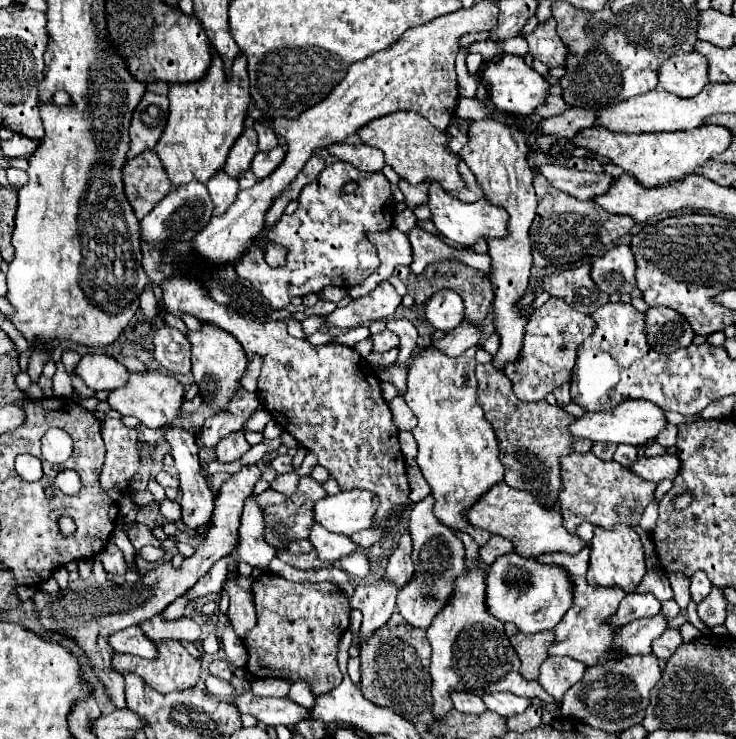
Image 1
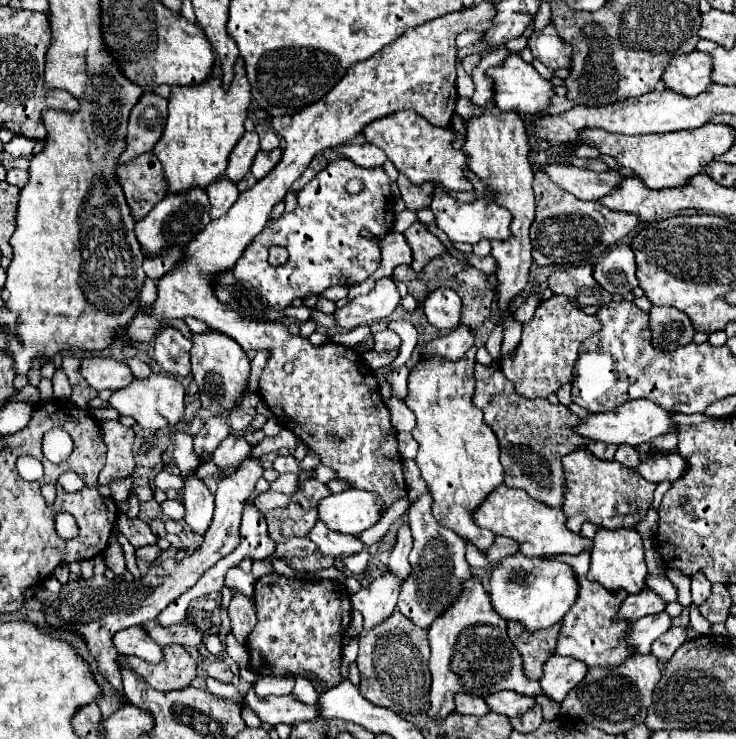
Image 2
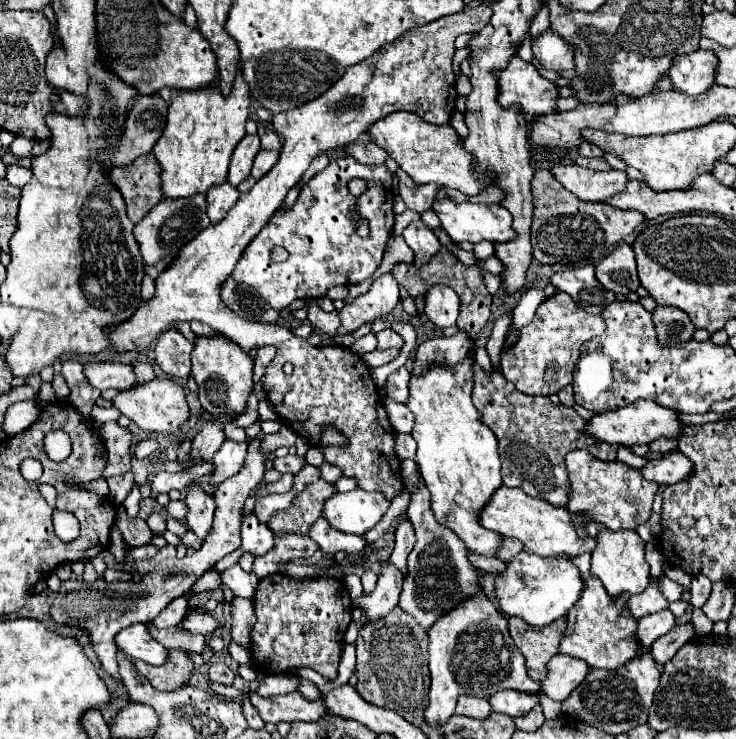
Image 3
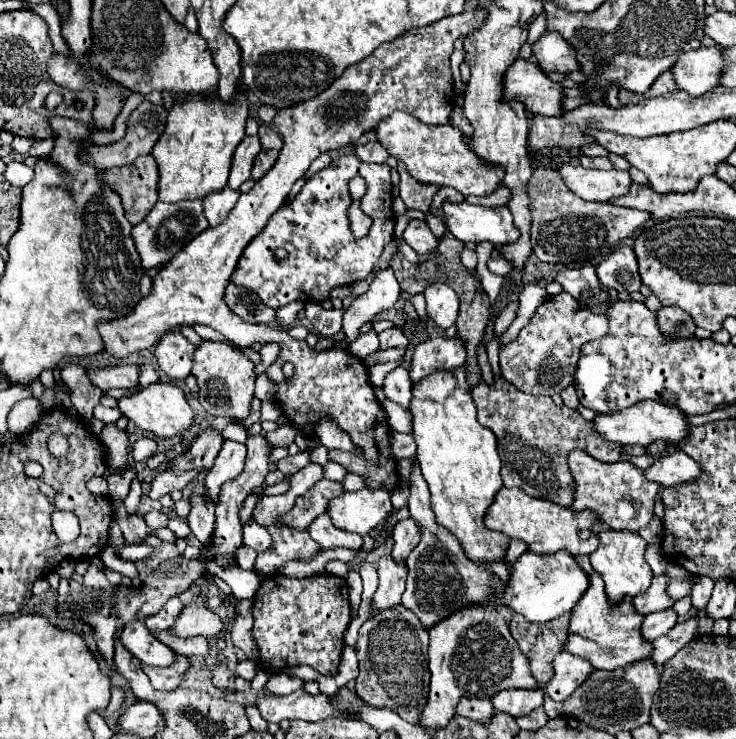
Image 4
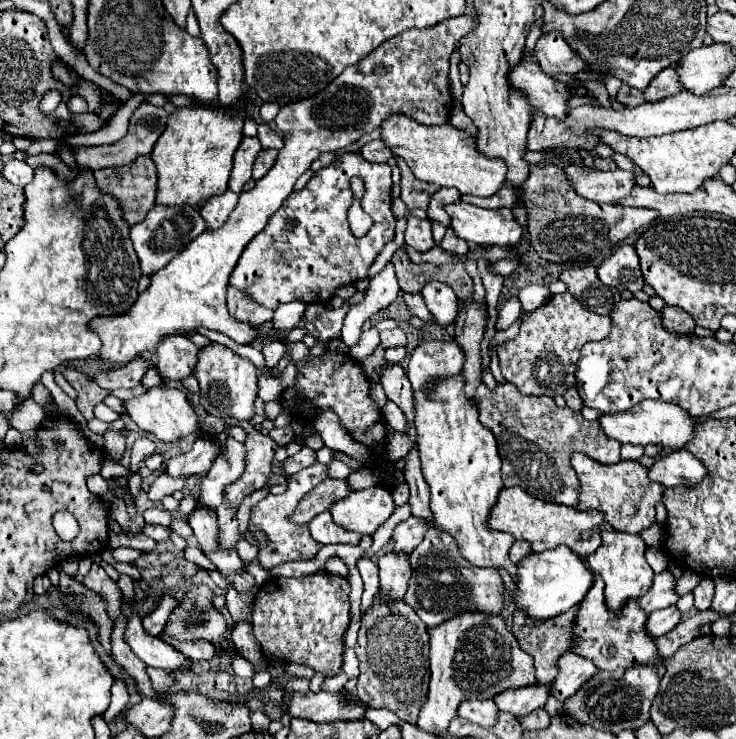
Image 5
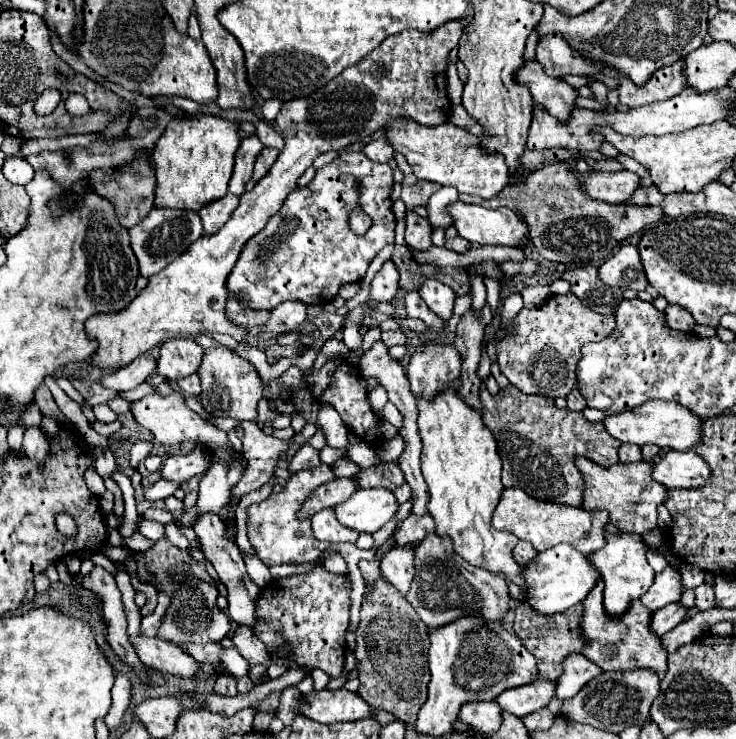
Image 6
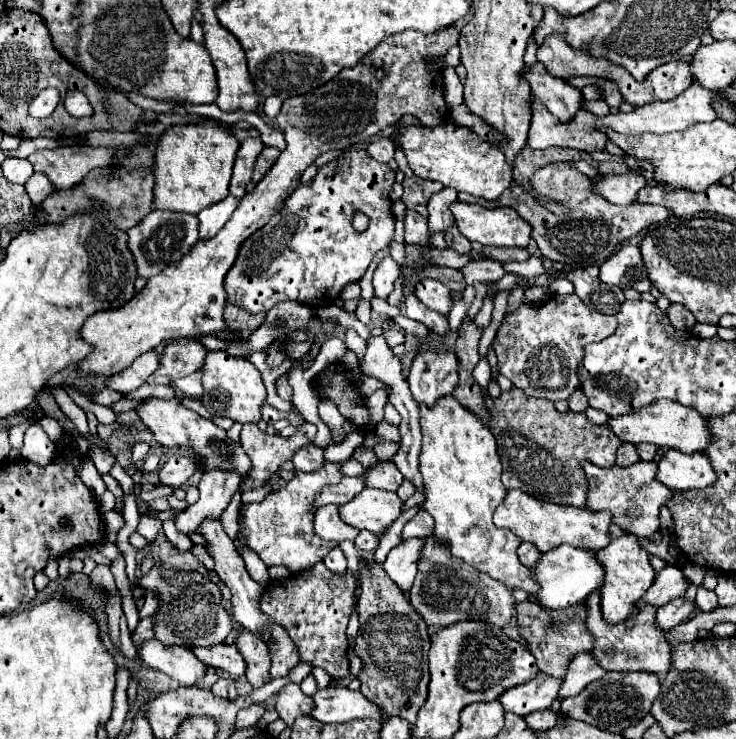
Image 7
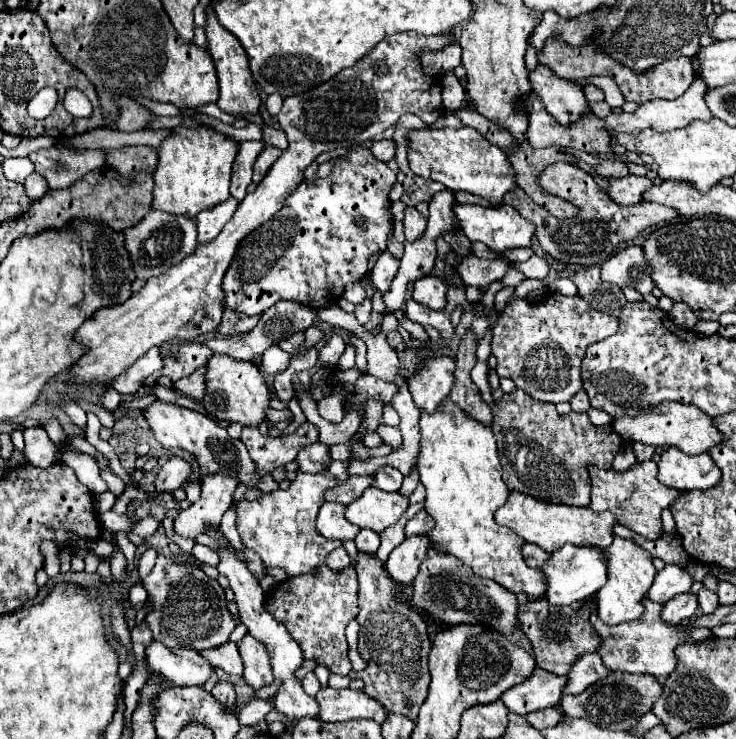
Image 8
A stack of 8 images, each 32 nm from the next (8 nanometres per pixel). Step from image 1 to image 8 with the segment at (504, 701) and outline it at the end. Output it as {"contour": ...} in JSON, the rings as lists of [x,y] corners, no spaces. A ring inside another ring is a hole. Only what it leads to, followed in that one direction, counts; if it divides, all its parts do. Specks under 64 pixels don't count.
{"contour":[[[536,668],[536,672],[526,682],[506,690],[500,700],[504,702],[504,706],[508,706],[510,712],[526,716],[534,710],[546,710],[560,702],[564,684],[564,676],[554,676],[546,670]]]}

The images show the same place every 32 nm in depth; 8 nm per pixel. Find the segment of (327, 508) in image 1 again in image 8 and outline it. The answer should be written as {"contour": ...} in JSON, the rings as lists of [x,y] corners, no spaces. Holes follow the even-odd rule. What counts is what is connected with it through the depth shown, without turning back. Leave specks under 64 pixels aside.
{"contour":[[[368,488],[360,498],[350,502],[344,510],[348,522],[358,528],[368,528],[374,532],[382,532],[406,512],[408,498],[398,492],[384,492],[378,488]]]}

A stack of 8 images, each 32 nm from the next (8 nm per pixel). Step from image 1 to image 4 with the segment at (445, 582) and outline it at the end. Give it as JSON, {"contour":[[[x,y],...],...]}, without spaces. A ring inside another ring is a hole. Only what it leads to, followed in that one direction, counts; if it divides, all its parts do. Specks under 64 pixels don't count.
{"contour":[[[414,462],[412,470],[412,488],[410,488],[410,502],[408,510],[412,520],[420,526],[420,542],[410,552],[406,564],[408,564],[408,578],[406,578],[406,590],[402,594],[400,604],[404,604],[410,612],[418,616],[424,628],[434,626],[442,618],[450,616],[452,612],[474,604],[474,602],[492,602],[492,582],[496,580],[496,574],[490,570],[484,570],[470,562],[464,554],[464,548],[460,546],[458,538],[444,530],[440,524],[436,524],[434,514],[430,510],[430,492],[428,486],[420,474],[420,466]]]}

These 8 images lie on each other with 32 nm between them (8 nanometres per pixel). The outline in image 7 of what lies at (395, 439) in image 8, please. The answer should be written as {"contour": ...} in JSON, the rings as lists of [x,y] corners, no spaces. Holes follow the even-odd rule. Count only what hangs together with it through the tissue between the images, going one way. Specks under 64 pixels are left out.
{"contour":[[[380,422],[380,424],[376,426],[376,436],[382,438],[382,440],[388,440],[388,442],[400,440],[398,426],[392,426],[392,424],[388,424],[388,422]]]}

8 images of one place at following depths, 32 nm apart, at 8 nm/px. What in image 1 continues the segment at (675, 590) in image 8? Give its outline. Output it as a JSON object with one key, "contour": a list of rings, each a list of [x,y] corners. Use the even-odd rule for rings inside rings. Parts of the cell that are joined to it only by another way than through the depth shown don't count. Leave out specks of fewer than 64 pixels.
{"contour":[[[626,594],[616,614],[612,614],[608,622],[612,622],[612,626],[624,626],[640,618],[652,618],[660,612],[660,606],[660,600],[656,600],[652,594]]]}

